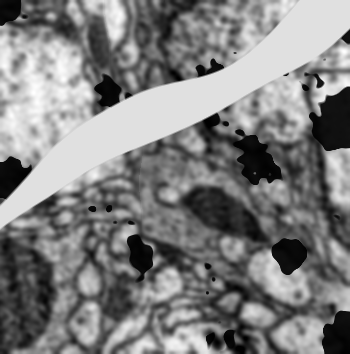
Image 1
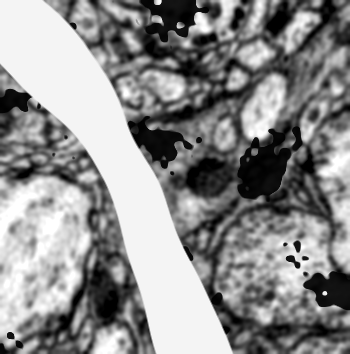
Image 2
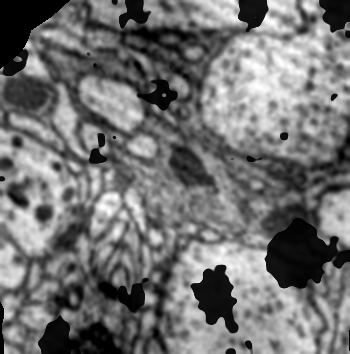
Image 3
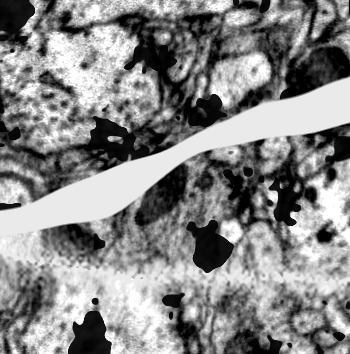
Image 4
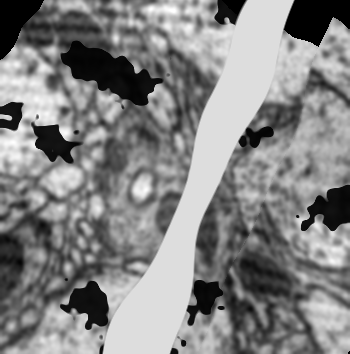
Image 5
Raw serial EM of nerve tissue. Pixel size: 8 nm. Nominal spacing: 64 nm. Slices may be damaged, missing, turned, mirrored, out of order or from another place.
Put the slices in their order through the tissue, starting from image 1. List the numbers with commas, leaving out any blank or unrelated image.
1, 2, 3, 4, 5

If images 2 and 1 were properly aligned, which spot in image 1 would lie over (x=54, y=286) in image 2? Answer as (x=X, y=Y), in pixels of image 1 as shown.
(x=44, y=61)

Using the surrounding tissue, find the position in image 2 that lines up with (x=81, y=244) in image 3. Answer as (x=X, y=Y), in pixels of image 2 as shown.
(x=139, y=61)

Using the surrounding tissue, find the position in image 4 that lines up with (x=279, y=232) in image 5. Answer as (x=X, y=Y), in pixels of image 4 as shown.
(x=62, y=155)

